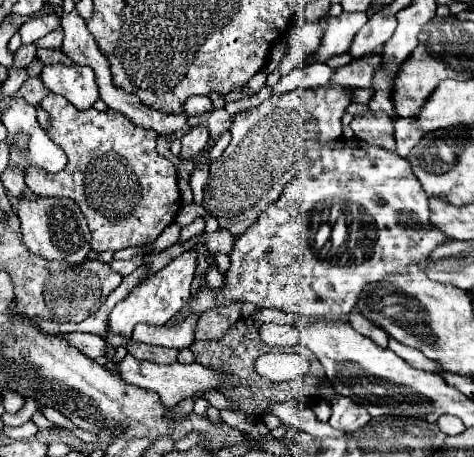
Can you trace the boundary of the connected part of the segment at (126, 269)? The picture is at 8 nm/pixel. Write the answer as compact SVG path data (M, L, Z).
M142 255L134 257L134 259L130 259L130 261L116 261L116 259L114 259L114 261L108 263L108 265L110 265L110 269L114 269L116 273L122 273L122 275L126 277L126 275L130 275L132 271L136 271L140 263L142 263Z

